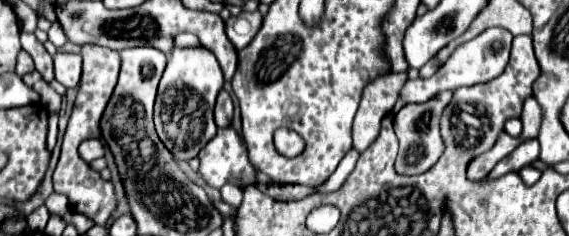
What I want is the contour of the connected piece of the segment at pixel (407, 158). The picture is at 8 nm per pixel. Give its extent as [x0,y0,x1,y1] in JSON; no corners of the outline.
[393,91,453,175]

